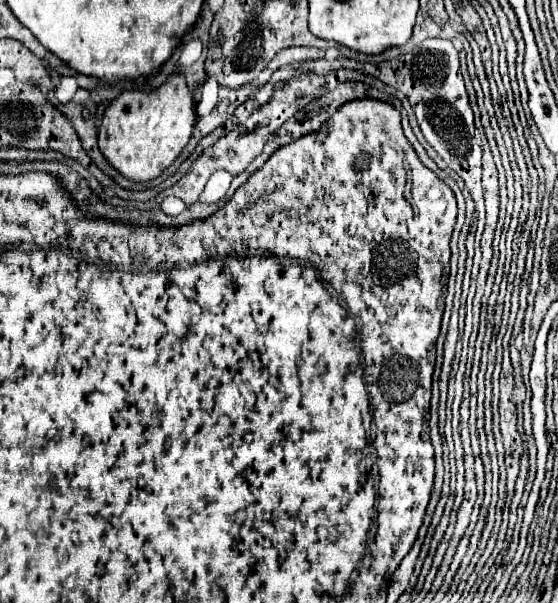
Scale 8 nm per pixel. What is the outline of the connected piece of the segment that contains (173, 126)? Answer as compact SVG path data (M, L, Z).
M174 73L154 91L122 91L104 111L98 145L108 163L132 181L156 179L188 145L196 123L196 105L186 77Z

